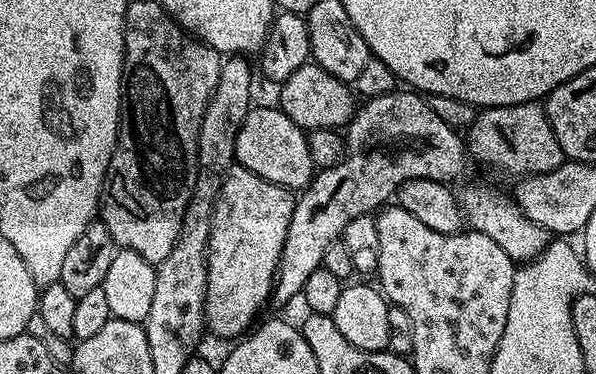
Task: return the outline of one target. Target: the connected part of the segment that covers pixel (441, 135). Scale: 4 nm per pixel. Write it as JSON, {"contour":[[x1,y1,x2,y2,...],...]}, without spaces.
{"contour":[[396,89,385,97,366,100,345,128,345,147,350,154,340,159,337,165,322,168,295,200,293,217,289,221,289,233,285,233,279,268,275,271,274,302,287,303,290,299,298,300,302,296,305,280,311,276,313,269,323,265,325,249,340,242,342,235,339,234,354,219,378,212,390,200,387,198,390,195,392,198,405,181,428,179,450,184,451,179,457,178,466,169,467,163,469,164,469,152,464,136,438,116,422,94,411,89]]}

